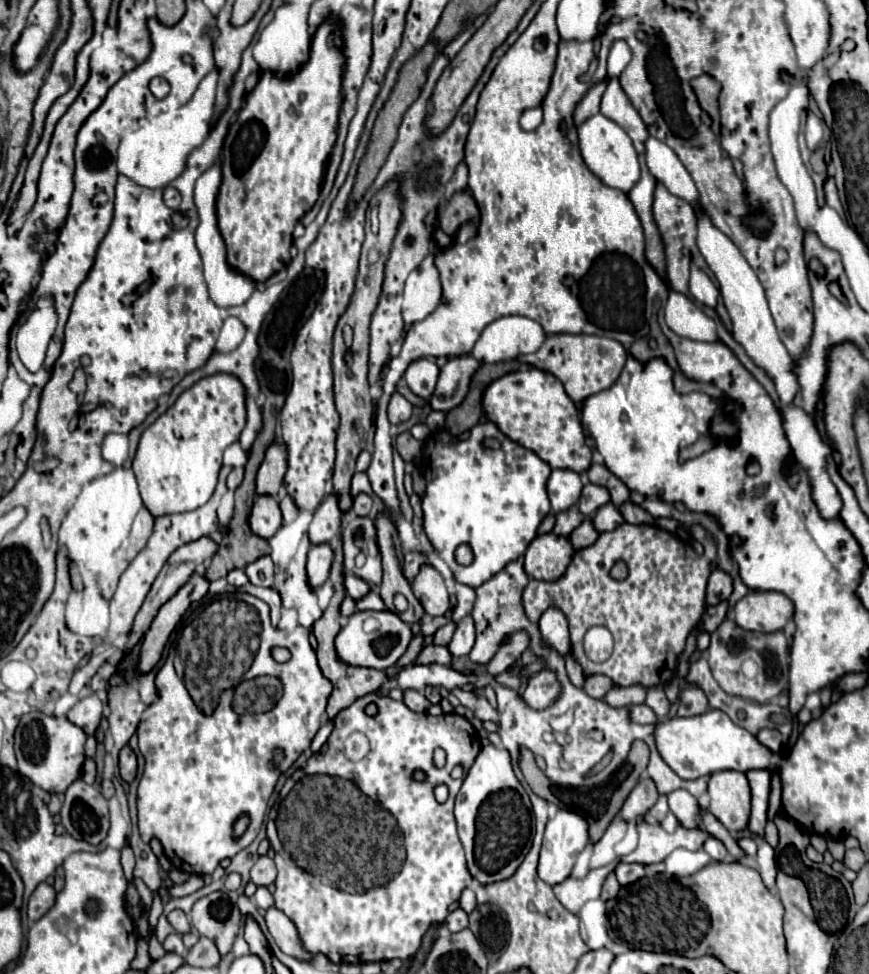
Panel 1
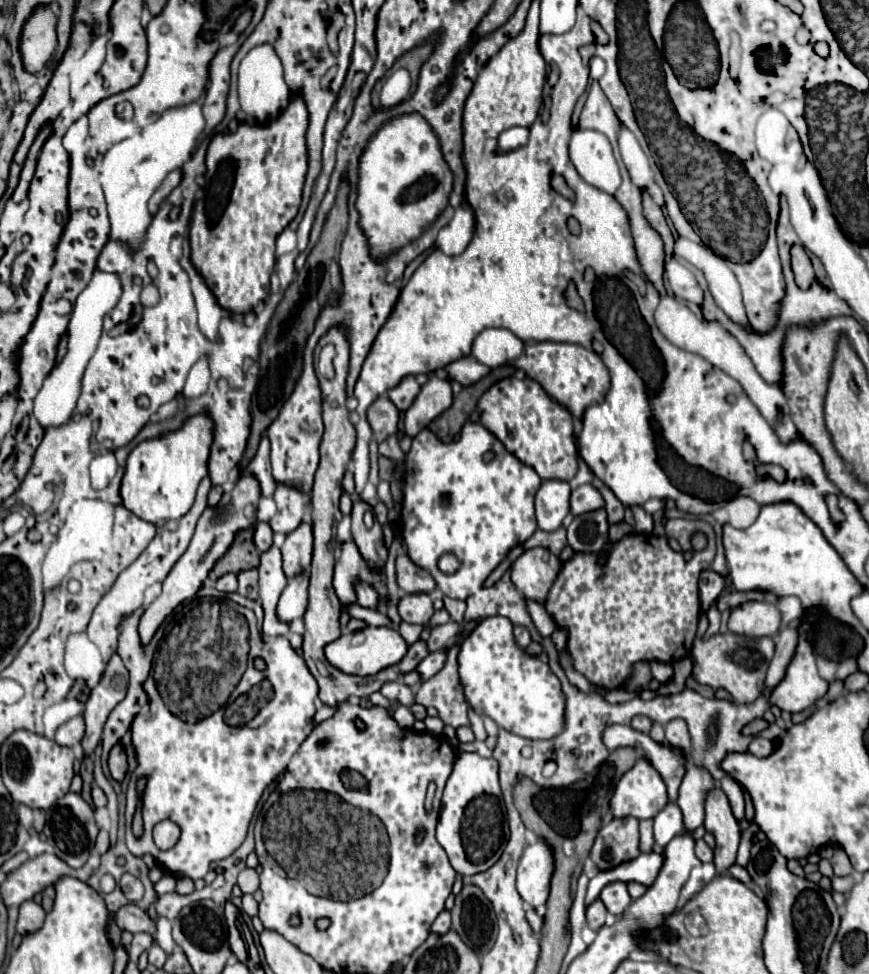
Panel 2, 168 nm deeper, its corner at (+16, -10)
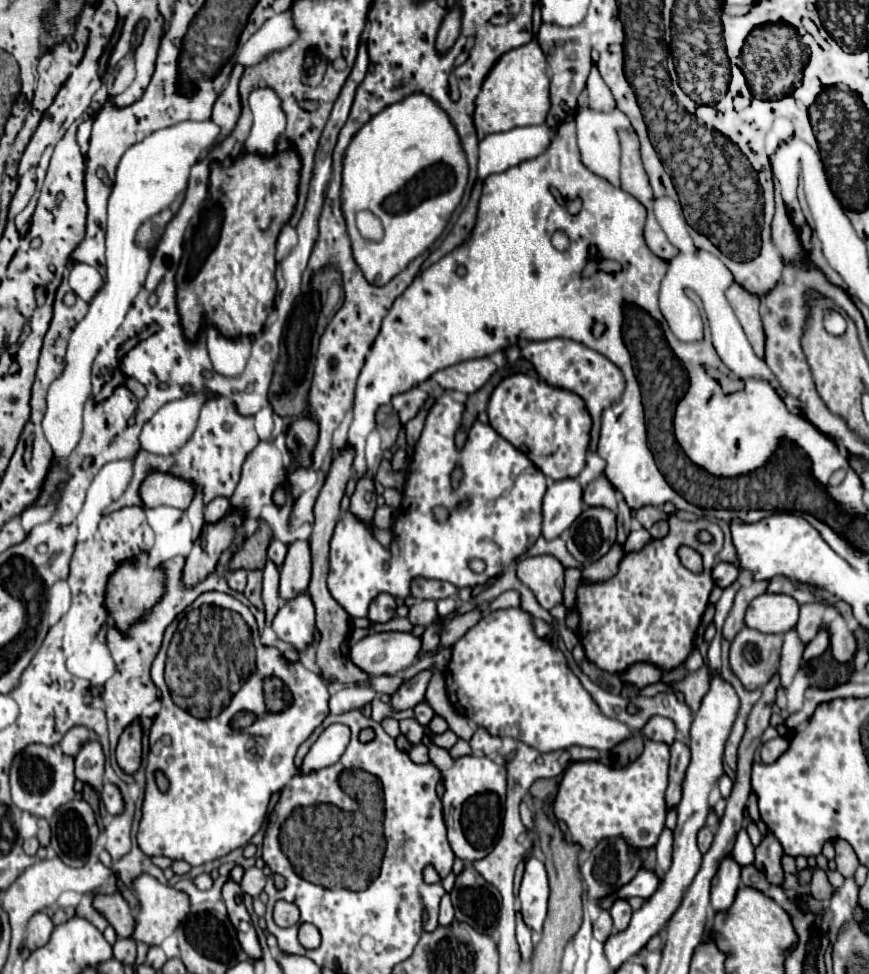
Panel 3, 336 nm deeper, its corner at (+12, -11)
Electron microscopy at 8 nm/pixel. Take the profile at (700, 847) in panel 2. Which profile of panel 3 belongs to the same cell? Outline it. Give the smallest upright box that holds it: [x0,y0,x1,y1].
[698,826,714,854]

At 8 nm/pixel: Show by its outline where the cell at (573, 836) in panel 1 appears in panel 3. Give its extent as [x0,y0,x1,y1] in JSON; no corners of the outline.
[520,856,548,932]

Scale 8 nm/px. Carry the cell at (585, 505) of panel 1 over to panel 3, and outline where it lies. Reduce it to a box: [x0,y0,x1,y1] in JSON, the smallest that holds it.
[584,476,616,510]

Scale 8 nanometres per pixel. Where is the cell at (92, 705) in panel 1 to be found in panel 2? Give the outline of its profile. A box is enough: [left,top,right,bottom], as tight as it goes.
[56,717,84,747]

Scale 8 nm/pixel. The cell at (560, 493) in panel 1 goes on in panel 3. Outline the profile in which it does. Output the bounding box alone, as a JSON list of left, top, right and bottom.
[542,478,582,540]

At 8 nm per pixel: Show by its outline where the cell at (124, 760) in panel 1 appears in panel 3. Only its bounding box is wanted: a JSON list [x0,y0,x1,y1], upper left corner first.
[116,720,142,774]

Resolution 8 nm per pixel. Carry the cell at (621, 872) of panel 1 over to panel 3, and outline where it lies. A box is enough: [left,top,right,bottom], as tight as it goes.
[610,898,632,930]

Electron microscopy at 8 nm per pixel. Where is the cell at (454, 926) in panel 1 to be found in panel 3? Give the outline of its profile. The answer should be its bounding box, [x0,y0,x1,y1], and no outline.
[440,894,454,926]

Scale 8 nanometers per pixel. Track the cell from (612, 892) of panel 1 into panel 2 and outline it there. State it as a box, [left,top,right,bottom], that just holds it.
[586,899,608,929]

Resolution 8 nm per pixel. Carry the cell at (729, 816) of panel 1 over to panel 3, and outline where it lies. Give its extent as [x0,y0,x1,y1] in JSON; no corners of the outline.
[710,856,740,912]

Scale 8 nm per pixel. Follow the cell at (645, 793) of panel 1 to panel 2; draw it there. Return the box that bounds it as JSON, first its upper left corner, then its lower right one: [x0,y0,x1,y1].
[590,817,638,871]

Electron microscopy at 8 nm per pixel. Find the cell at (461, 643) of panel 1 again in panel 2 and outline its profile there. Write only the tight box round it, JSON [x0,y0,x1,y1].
[416,649,446,681]

